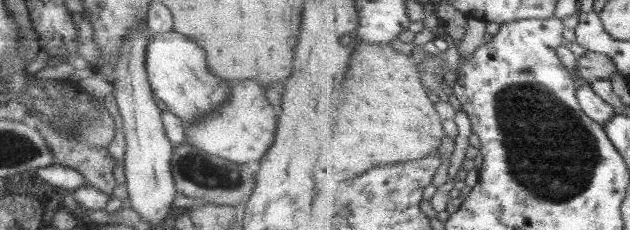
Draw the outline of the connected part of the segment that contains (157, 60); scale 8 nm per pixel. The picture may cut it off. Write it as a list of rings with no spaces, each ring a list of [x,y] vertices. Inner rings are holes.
[[[153,33],[146,46],[145,73],[148,84],[156,99],[160,99],[170,113],[173,113],[184,125],[210,114],[226,99],[230,85],[222,79],[216,79],[206,69],[206,53],[194,41],[186,39],[180,33]]]

